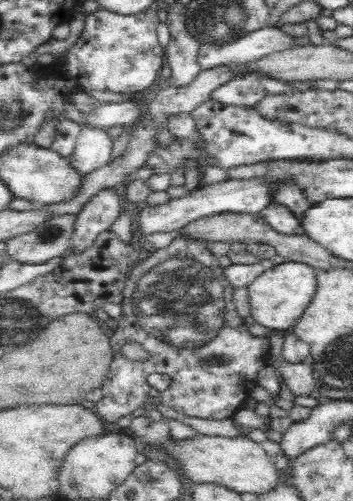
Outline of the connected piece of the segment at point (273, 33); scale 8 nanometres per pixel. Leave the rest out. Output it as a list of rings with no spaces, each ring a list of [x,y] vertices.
[[[265,26],[223,44],[199,44],[197,61],[202,69],[210,69],[220,64],[255,62],[271,52],[281,52],[297,46],[295,37],[285,33],[281,27]]]

